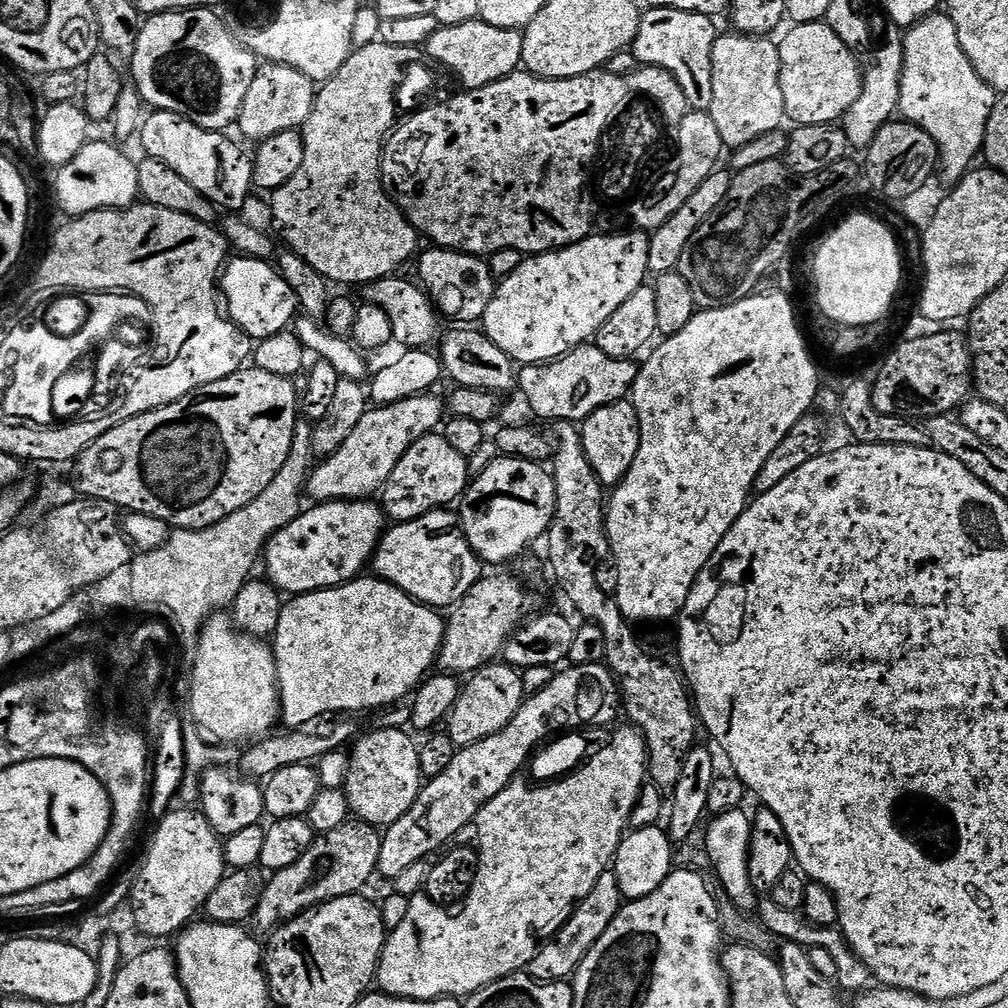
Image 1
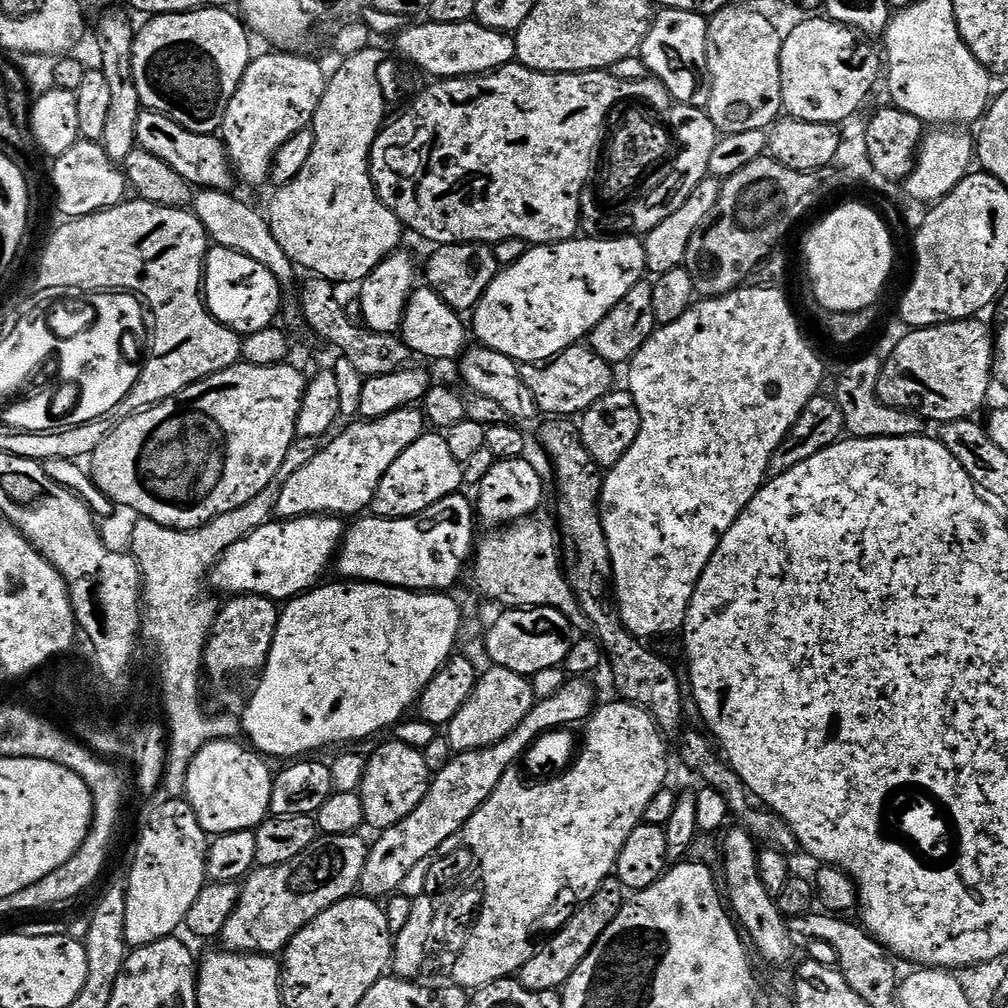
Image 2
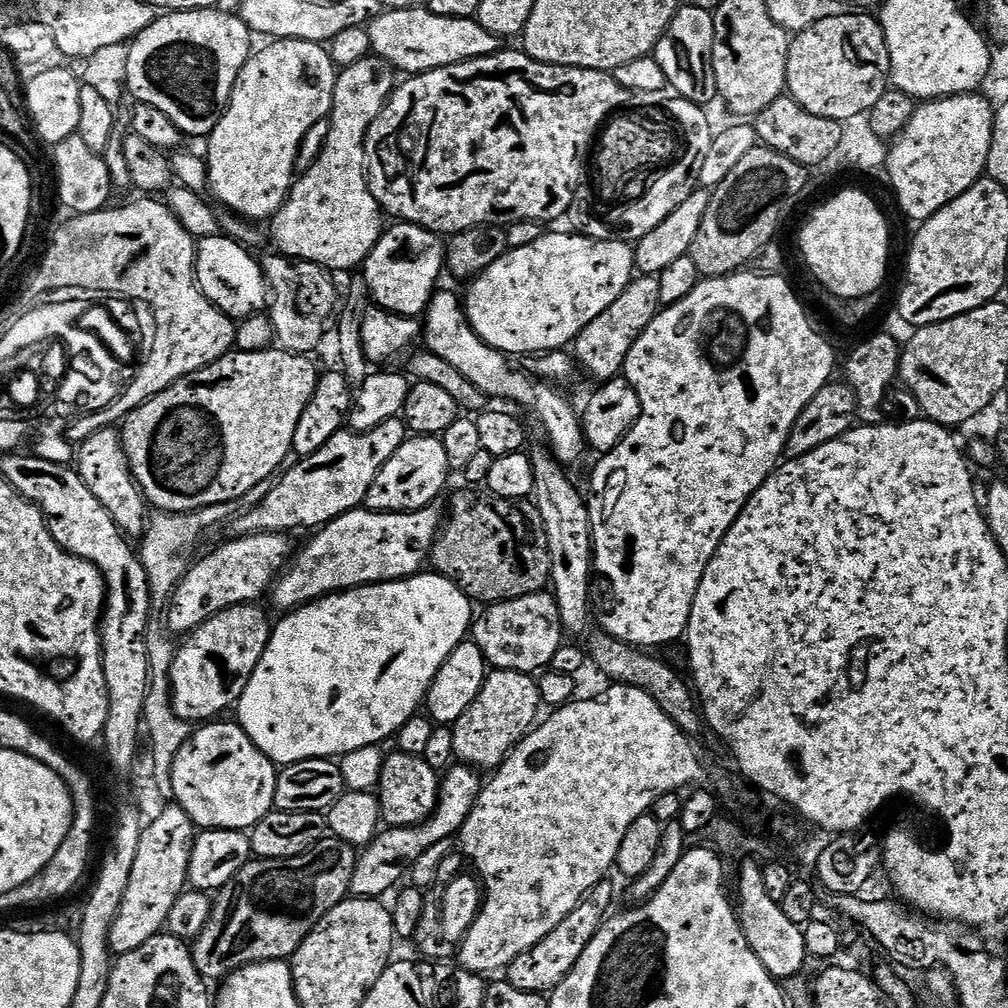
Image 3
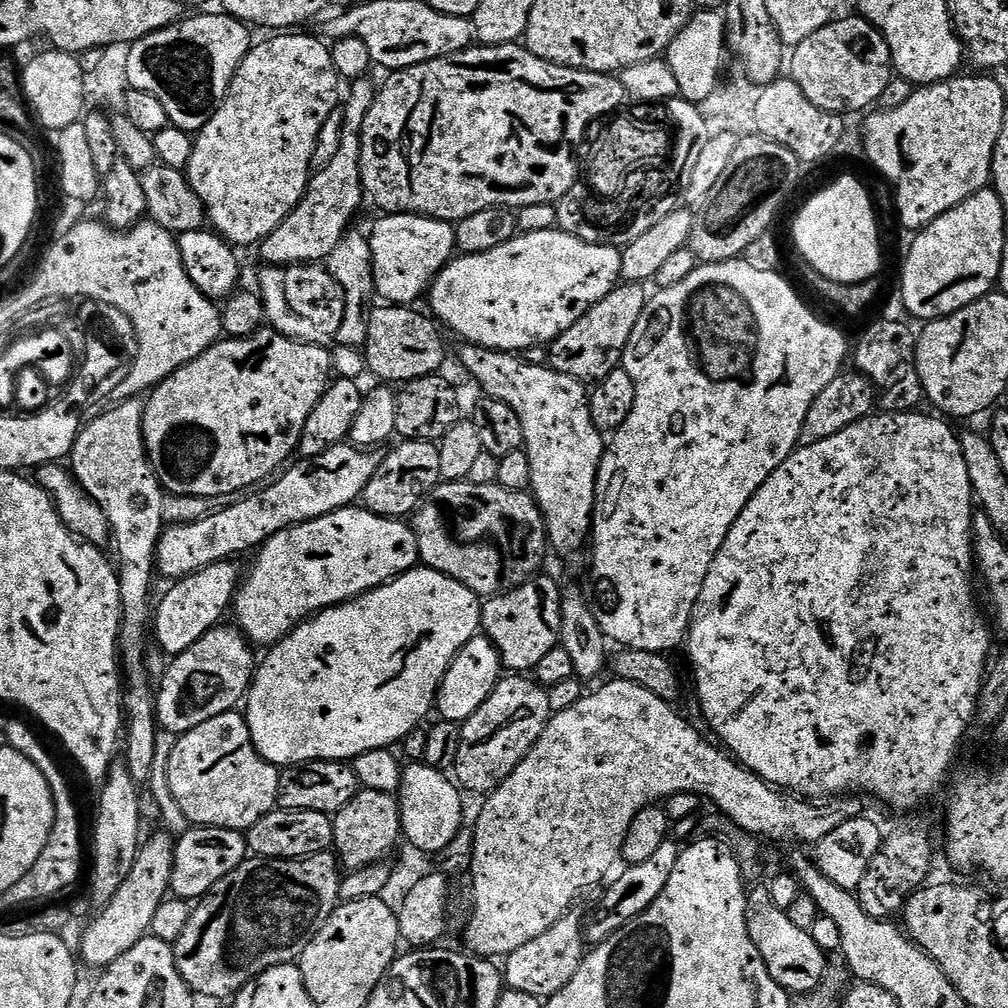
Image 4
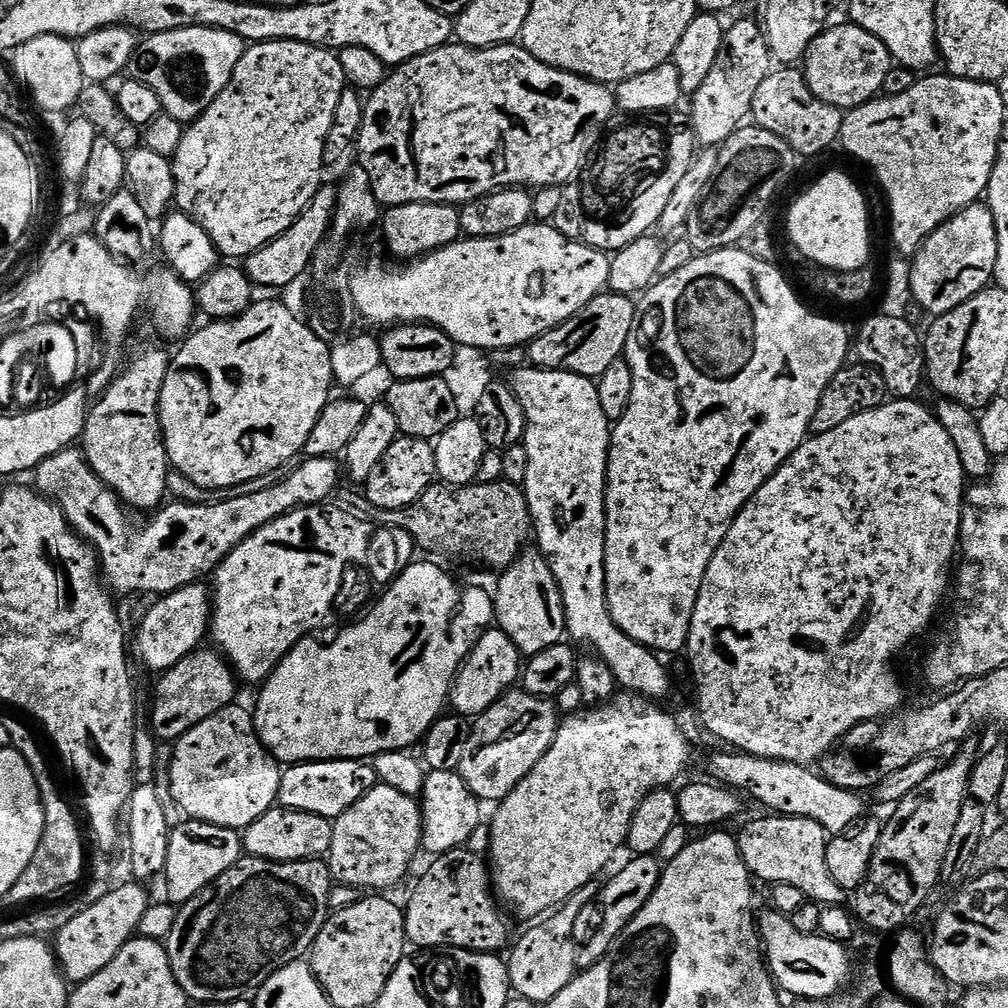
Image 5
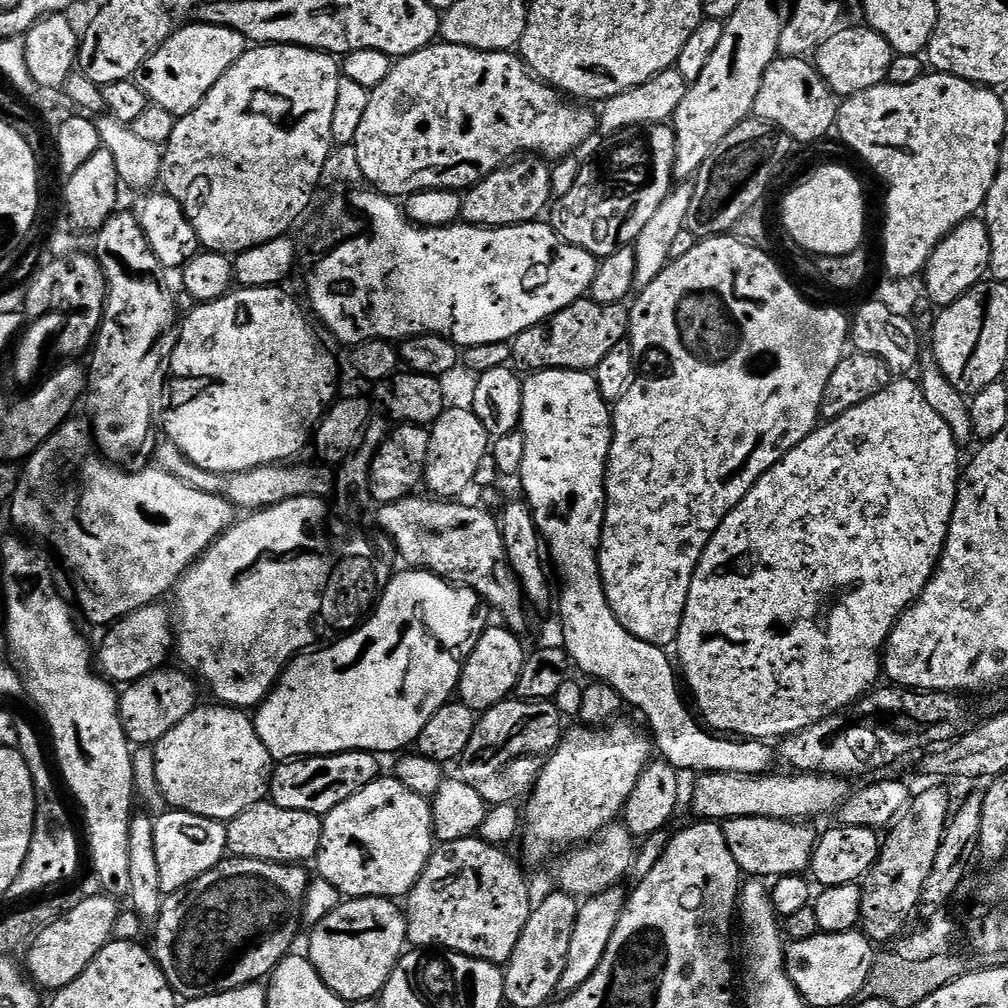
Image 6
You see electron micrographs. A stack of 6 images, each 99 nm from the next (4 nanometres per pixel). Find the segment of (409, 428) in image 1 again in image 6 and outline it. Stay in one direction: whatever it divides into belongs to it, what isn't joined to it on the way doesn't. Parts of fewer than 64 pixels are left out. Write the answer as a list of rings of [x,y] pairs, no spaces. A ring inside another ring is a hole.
[[[69,418],[64,421],[63,424],[60,425],[59,428],[56,429],[56,433],[52,435],[48,440],[44,441],[43,444],[40,445],[39,448],[36,449],[35,452],[32,453],[31,456],[27,457],[26,463],[23,465],[21,474],[20,474],[20,481],[16,483],[16,492],[14,495],[12,495],[12,499],[10,501],[10,509],[12,508],[12,520],[14,523],[17,524],[20,528],[25,528],[28,532],[33,532],[36,536],[45,536],[46,539],[49,540],[50,543],[52,543],[51,551],[55,553],[57,552],[58,555],[60,555],[60,560],[62,563],[64,563],[64,568],[66,571],[69,572],[70,575],[72,575],[72,584],[74,587],[76,587],[76,600],[75,603],[78,605],[78,612],[80,615],[80,612],[82,615],[85,616],[86,619],[89,620],[92,624],[104,624],[103,626],[111,626],[116,623],[117,620],[120,620],[122,616],[129,616],[130,613],[132,613],[134,610],[138,610],[139,608],[144,608],[147,606],[147,604],[154,604],[157,603],[161,598],[160,596],[164,596],[173,591],[175,589],[179,579],[181,576],[184,575],[185,572],[187,572],[188,567],[191,566],[191,564],[196,563],[197,560],[199,560],[201,554],[203,554],[204,549],[208,547],[208,545],[213,544],[215,540],[223,532],[226,531],[226,529],[232,527],[233,524],[236,523],[238,519],[238,510],[233,506],[233,504],[228,501],[227,498],[225,498],[223,495],[215,496],[212,492],[203,492],[200,488],[191,488],[190,485],[187,484],[184,480],[179,480],[176,476],[171,476],[168,472],[163,472],[160,468],[144,468],[141,470],[141,472],[128,472],[132,470],[125,470],[123,467],[120,466],[114,466],[112,461],[105,460],[104,453],[100,451],[94,437],[92,434],[92,430],[89,424],[89,421],[87,419],[84,420],[76,420],[77,418]]]

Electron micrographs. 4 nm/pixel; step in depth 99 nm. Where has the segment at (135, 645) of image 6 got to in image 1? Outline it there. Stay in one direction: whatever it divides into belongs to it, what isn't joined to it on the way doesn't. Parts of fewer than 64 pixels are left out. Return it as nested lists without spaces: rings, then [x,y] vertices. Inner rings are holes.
[[[334,500],[321,501],[312,506],[316,508],[305,507],[300,515],[295,516],[286,527],[277,530],[268,540],[262,553],[262,568],[264,564],[268,571],[267,579],[284,594],[318,592],[357,579],[363,573],[362,568],[366,568],[375,555],[386,526],[383,509],[374,503],[372,500]]]

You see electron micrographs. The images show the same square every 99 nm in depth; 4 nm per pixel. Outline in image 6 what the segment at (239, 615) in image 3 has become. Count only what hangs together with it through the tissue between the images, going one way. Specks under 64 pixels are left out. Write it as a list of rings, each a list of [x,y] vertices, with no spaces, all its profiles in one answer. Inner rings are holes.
[[[165,666],[159,672],[152,672],[127,685],[119,693],[120,721],[129,741],[136,746],[155,746],[178,722],[196,711],[196,688],[198,684],[187,671],[175,672],[171,666]]]

